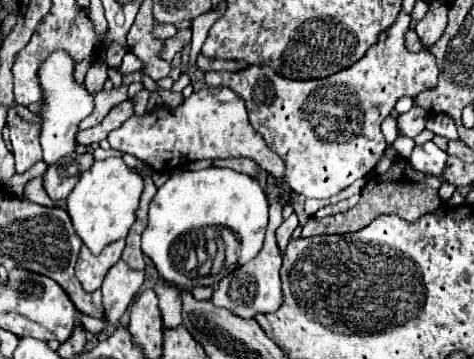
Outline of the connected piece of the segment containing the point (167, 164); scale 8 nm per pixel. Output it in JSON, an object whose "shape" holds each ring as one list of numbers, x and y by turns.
{"shape":[[204,86,202,90,186,98,178,108,162,106,144,116,130,116,108,136,108,142,114,150,128,152,138,160,148,162,156,172,170,172,190,160,246,156,258,162,266,172,274,174,278,184,280,180,284,180,284,162,250,126,244,100,240,100,236,92,224,86]]}

